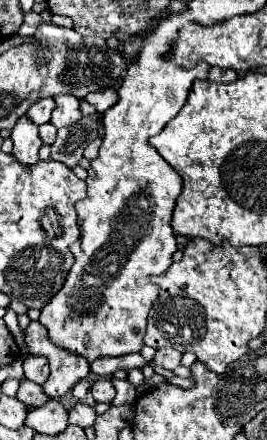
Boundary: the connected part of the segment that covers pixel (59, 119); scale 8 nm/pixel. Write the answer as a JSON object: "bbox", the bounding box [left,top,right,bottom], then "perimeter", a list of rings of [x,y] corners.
{"bbox":[51,95,81,129],"perimeter":[[[57,95],[55,97],[55,109],[51,115],[51,123],[59,129],[59,127],[73,125],[79,119],[81,119],[79,99],[75,99],[73,95]]]}

